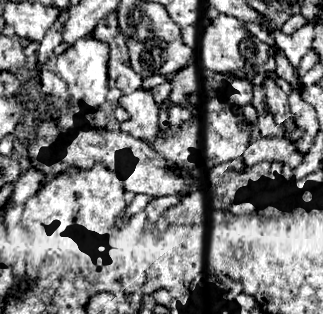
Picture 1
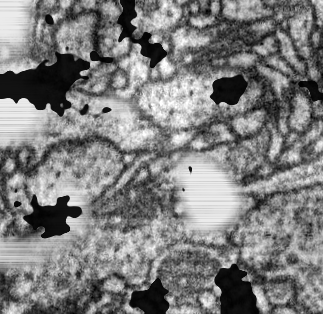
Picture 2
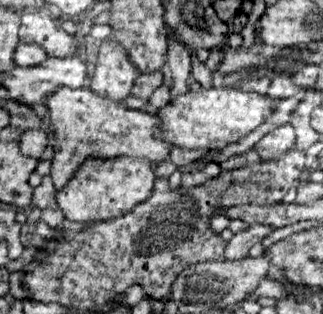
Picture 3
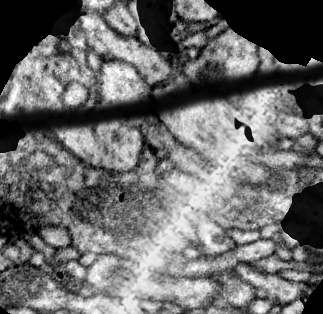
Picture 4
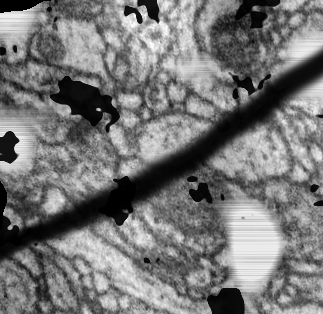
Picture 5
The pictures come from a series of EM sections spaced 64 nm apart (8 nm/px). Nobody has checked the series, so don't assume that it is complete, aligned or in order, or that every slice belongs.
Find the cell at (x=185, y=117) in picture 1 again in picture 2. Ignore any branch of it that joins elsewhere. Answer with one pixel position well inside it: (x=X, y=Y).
(x=166, y=66)

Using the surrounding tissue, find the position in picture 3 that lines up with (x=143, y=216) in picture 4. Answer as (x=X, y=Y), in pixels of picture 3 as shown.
(x=186, y=222)

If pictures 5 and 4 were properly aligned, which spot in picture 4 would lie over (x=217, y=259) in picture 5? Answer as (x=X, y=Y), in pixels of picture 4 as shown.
(x=68, y=244)

